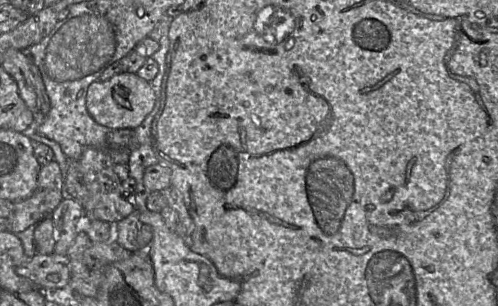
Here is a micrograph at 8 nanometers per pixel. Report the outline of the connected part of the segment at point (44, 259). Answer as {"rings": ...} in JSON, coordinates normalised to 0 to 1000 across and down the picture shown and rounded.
{"rings":[[[110,827],[72,830],[36,879],[36,895],[58,908],[80,948],[124,944],[141,925],[135,840]]]}

